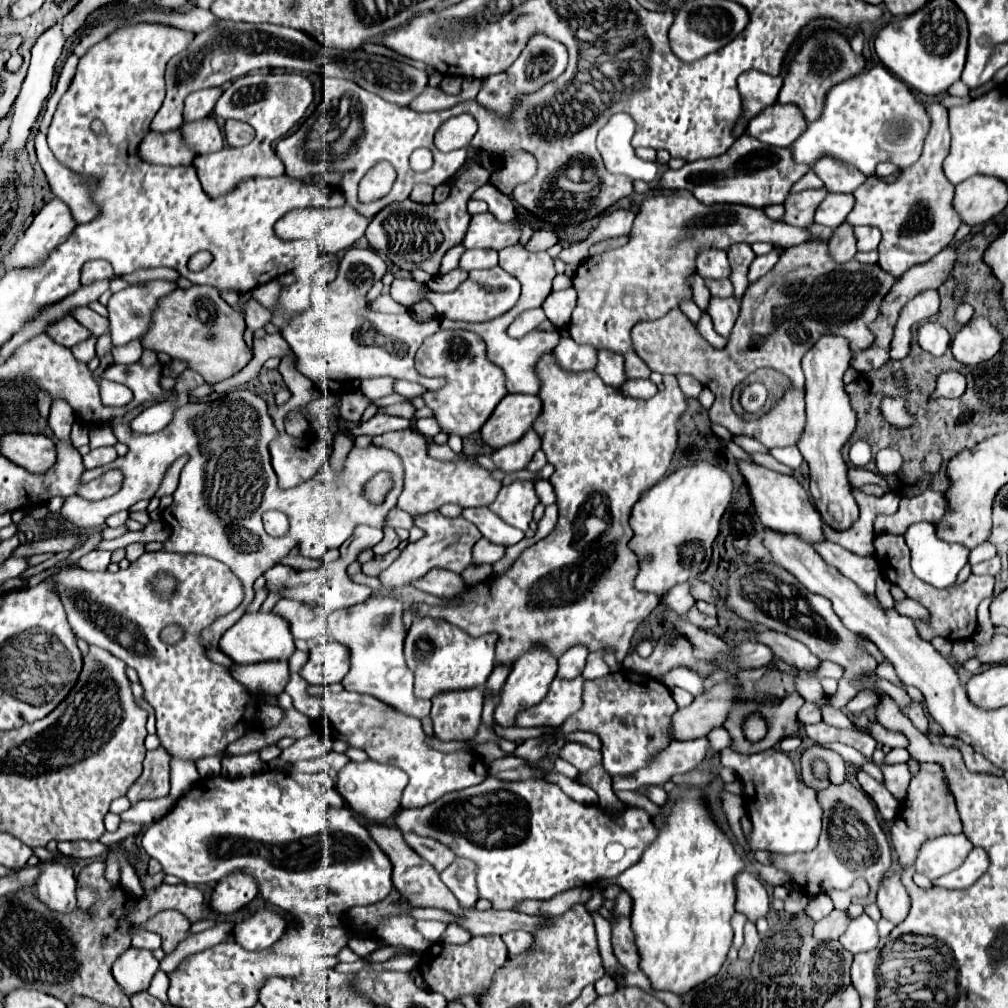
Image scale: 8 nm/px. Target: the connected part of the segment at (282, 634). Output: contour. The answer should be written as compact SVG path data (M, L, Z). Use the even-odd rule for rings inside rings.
M262 611L244 615L240 619L240 631L228 629L228 633L224 633L220 639L220 651L238 665L252 665L262 661L288 661L294 649L296 647L288 623L274 613L262 613Z

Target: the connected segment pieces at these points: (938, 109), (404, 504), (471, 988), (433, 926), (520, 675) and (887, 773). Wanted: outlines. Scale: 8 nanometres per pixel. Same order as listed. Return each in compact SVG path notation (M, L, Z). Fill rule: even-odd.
M932 103L926 109L932 119L932 127L920 159L902 171L902 177L896 183L884 183L876 177L868 177L856 189L856 205L846 217L850 227L870 225L882 231L882 241L878 245L878 265L894 279L900 279L910 267L920 265L946 249L960 227L960 219L952 209L954 185L942 171L942 161L950 151L948 109L940 103Z
M402 429L394 433L384 433L374 437L374 445L392 449L404 461L404 491L398 499L398 507L410 515L422 515L440 509L446 503L456 503L460 507L480 507L490 505L502 481L496 481L488 469L478 465L474 459L460 457L456 461L440 461L428 455L428 439L416 429Z
M498 935L472 937L464 945L446 945L436 943L428 951L424 951L420 961L420 973L428 985L428 989L442 993L448 1001L458 1001L462 995L478 997L484 989L490 987L492 973L504 965L508 959L508 949Z
M416 921L416 929L428 939L428 941L438 941L440 935L444 933L446 925L440 923L440 921Z
M534 649L534 651L528 651L524 657L520 657L514 663L514 667L500 691L500 703L494 709L494 721L502 727L516 725L516 715L520 711L540 703L546 697L552 679L556 677L556 669L558 669L558 659L552 657L546 649Z
M902 763L902 765L880 765L882 773L884 773L884 779L886 779L886 789L904 805L906 803L906 789L910 785L910 773L908 773L908 765Z

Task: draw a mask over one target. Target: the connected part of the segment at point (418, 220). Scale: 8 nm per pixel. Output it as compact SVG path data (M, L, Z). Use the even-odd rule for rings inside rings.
M470 149L468 151L468 163L458 181L452 185L452 191L448 195L446 201L442 203L432 203L432 205L420 205L414 201L402 201L402 203L392 203L386 209L382 209L368 225L366 229L366 239L370 243L370 247L378 253L384 255L420 255L418 267L426 273L430 273L432 277L438 275L440 271L440 261L444 257L444 253L462 243L462 237L468 229L470 223L470 213L466 211L466 203L472 197L472 193L482 187L484 183L490 181L490 173L486 169L482 169L476 161L474 161L476 151Z

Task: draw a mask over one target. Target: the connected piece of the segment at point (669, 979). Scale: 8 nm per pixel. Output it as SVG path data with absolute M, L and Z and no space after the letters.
M692 789L680 795L666 819L666 825L660 827L656 841L644 851L642 859L612 881L602 881L602 887L610 883L620 885L634 899L632 933L640 955L640 971L650 979L650 987L654 991L684 995L720 971L732 945L730 917L736 901L734 877L740 871L744 871L744 861L710 817L706 805L702 803L702 793Z

